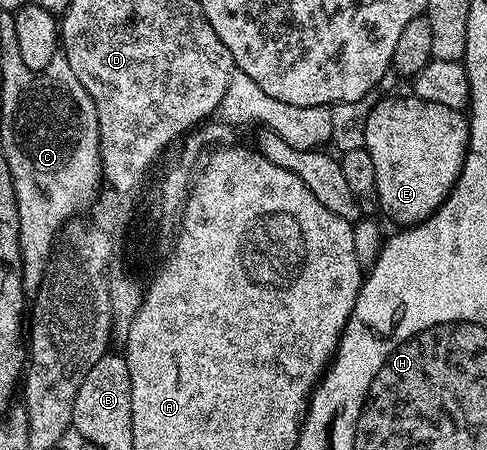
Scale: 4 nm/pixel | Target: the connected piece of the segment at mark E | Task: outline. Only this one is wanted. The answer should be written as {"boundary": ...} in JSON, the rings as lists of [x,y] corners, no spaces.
{"boundary":[[[407,95],[407,97],[390,97],[387,101],[378,99],[371,114],[368,115],[367,126],[364,127],[364,139],[366,140],[364,147],[368,151],[368,155],[372,155],[372,164],[376,170],[376,191],[378,192],[378,203],[381,212],[383,214],[386,212],[395,221],[395,226],[409,227],[420,224],[421,221],[428,219],[442,206],[444,199],[448,199],[448,195],[452,191],[452,187],[464,167],[466,148],[468,147],[468,135],[470,134],[470,122],[467,114],[463,110],[461,113],[460,109],[458,107],[444,107],[440,103],[428,103],[419,97]]]}

